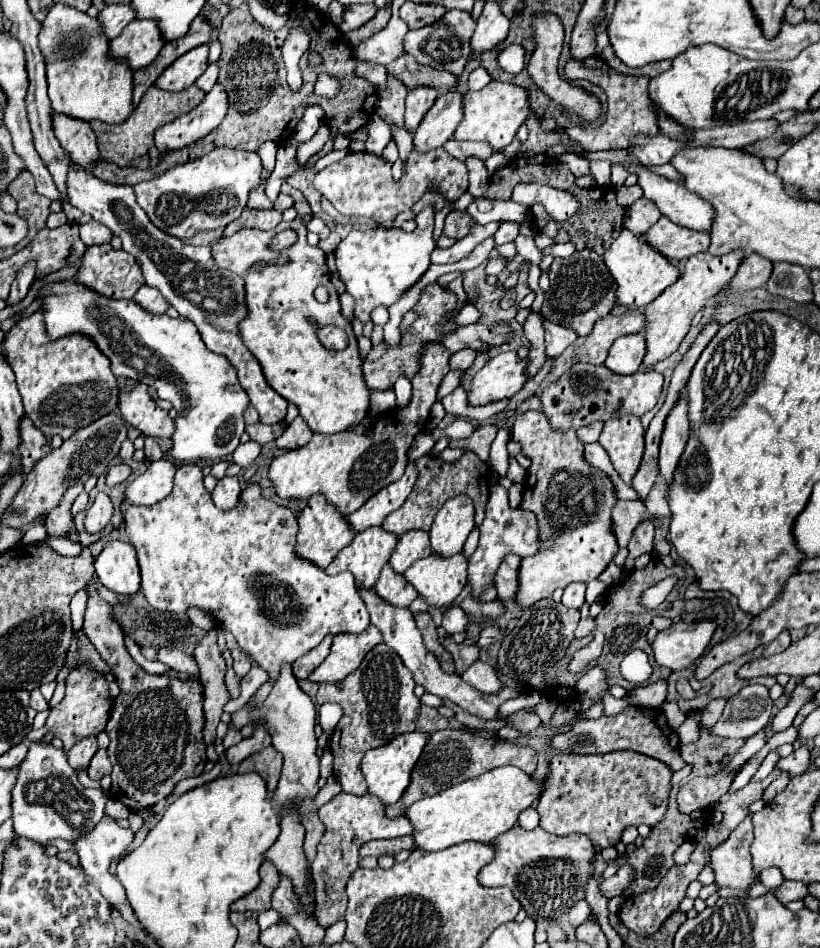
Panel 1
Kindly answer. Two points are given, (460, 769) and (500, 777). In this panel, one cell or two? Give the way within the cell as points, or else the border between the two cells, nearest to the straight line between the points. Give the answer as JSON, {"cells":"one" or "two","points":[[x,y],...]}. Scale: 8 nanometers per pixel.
{"cells":"two","points":[[431,796],[439,794],[439,792],[455,786],[455,784],[478,778],[501,766],[516,766],[516,768],[520,768],[523,772],[533,775]]}

